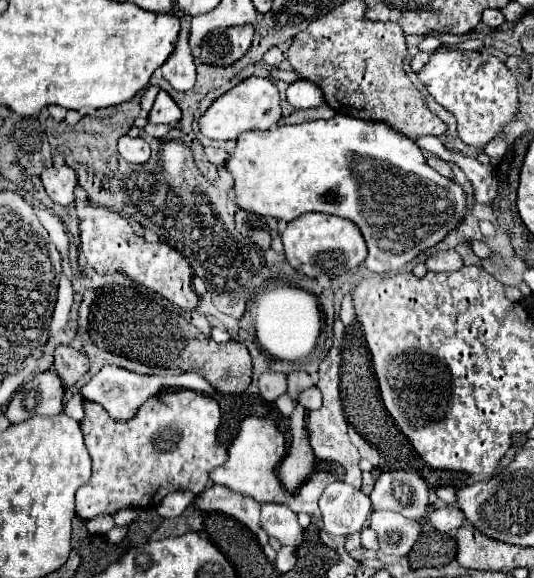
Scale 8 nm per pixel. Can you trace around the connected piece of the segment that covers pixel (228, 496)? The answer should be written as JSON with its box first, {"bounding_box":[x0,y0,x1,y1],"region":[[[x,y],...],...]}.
{"bounding_box":[197,484,261,534],"region":[[[211,484],[197,500],[197,508],[205,512],[223,512],[227,516],[233,516],[243,522],[253,534],[257,534],[257,530],[261,528],[259,506],[261,504],[257,504],[253,498],[243,496],[223,484]]]}

